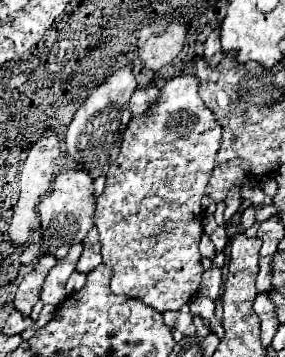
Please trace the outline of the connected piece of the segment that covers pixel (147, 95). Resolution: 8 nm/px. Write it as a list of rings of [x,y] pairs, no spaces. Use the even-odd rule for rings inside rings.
[[[155,86],[135,90],[135,92],[133,92],[133,96],[131,96],[131,100],[129,100],[131,116],[133,116],[133,118],[135,118],[135,116],[141,116],[141,114],[147,110],[147,106],[151,106],[151,104],[155,102],[157,94],[159,94],[159,90],[157,90]]]

